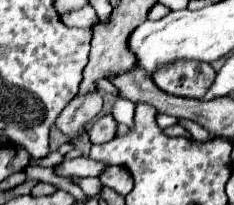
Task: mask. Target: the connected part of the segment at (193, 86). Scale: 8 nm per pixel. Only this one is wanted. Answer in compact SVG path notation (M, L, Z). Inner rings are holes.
M176 60L162 66L152 74L156 86L168 94L184 98L202 98L208 86L216 80L216 70L206 62L196 60Z

